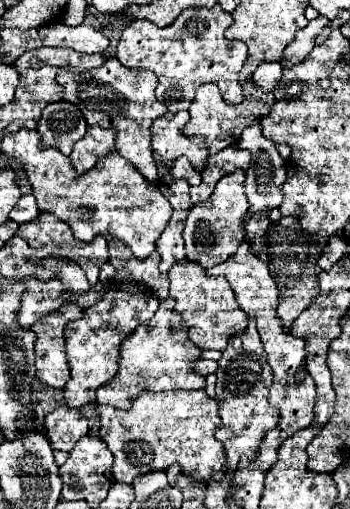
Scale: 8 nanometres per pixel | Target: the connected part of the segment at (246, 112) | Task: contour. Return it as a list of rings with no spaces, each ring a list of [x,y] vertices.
[[[247,79],[245,81],[245,101],[247,103],[229,105],[229,103],[223,103],[219,87],[215,87],[215,85],[199,87],[199,91],[195,93],[195,99],[193,99],[191,107],[189,107],[191,121],[183,127],[183,135],[187,135],[187,137],[195,135],[195,137],[203,139],[207,143],[209,155],[217,155],[225,147],[235,147],[237,139],[241,135],[241,129],[251,125],[257,117],[269,115],[273,103],[275,103],[275,97],[273,97],[273,91],[265,91],[265,89],[257,87],[253,83],[253,79]]]

